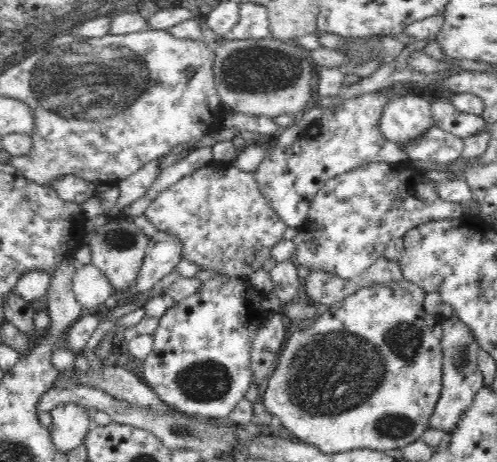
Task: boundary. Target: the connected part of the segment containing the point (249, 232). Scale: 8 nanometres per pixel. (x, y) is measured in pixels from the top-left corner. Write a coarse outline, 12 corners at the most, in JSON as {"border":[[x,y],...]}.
{"border":[[214,160],[144,216],[186,261],[245,278],[288,228],[254,171]]}

